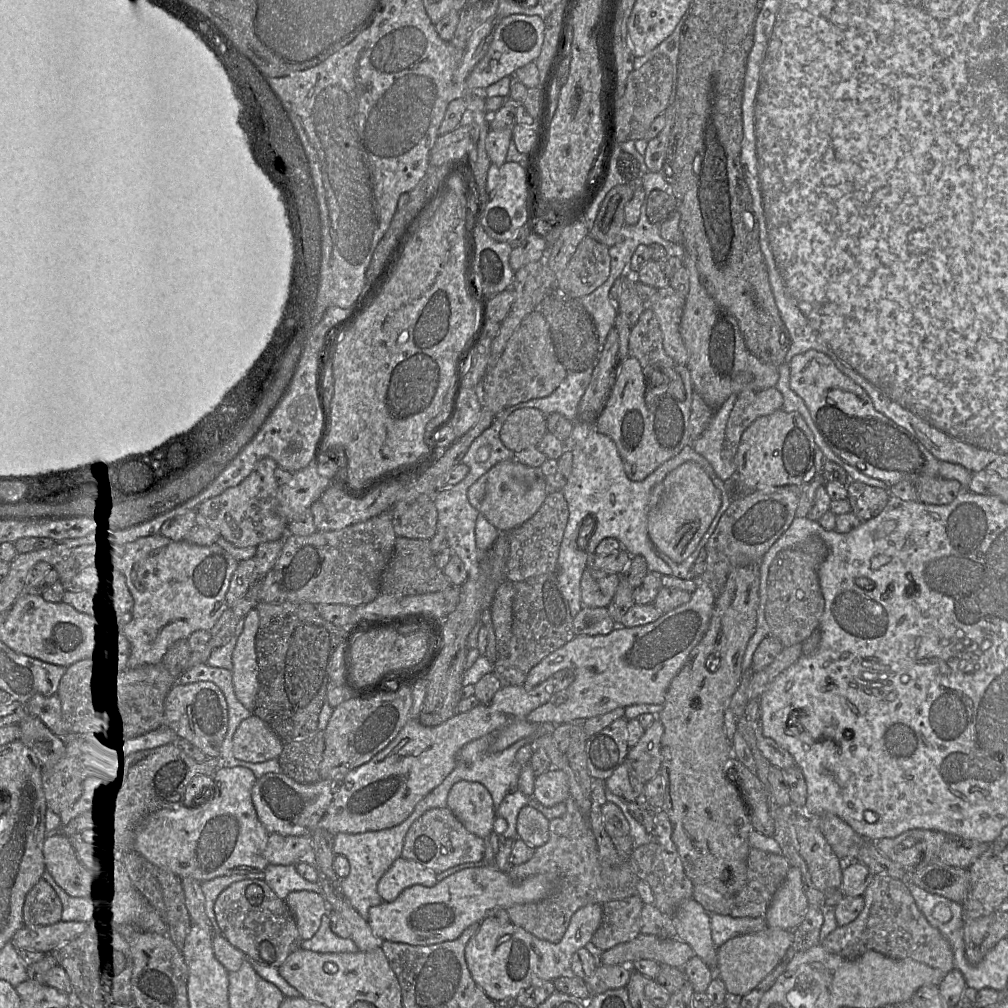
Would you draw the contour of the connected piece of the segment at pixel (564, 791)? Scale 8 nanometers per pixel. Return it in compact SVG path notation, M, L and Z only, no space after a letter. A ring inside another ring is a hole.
M551 768L536 776L533 797L546 807L565 802L570 797L566 774L562 770Z

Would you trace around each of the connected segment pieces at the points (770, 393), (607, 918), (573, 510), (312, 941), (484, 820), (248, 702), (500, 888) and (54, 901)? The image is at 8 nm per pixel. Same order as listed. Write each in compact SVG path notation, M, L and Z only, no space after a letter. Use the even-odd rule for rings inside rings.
M777 388L745 390L736 396L727 422L722 457L734 461L743 432L759 417L782 409L783 396Z
M637 889L632 896L602 904L602 920L590 942L605 951L637 937L643 905Z
M573 422L574 428L570 436L574 441L574 447L571 451L573 457L572 473L567 484L561 490L568 505L569 518L560 545L556 569L559 587L568 602L572 618L582 608L580 582L582 574L587 568L588 555L595 553L597 546L605 538L617 539L631 557L644 557L650 573L673 576L669 565L657 555L659 550L655 548L648 535L651 491L655 485L662 483L671 471L685 462L695 462L704 469L720 492L721 506L697 546L701 551L705 550L705 545L715 531L721 516L731 503L731 498L726 490L726 483L716 475L710 463L698 454L692 446L685 446L679 454L663 463L643 481L632 481L625 473L623 461L615 443L608 436L600 433L595 427L595 423ZM581 528L582 534L588 536L586 549L579 549L577 546Z
M328 912L322 917L320 927L314 936L308 940L302 940L301 948L318 953L343 953L359 950L350 938L341 938L333 933Z
M456 782L449 791L447 807L470 833L484 839L494 831L497 809L481 783Z
M252 609L244 618L243 631L237 639L232 654L232 683L239 702L253 712L258 692L258 665L255 637L259 627L259 615Z
M496 865L467 868L432 887L413 885L403 890L394 901L372 906L367 923L376 936L387 941L410 945L438 944L457 939L467 927L480 923L495 909L508 909L546 897L557 883L557 874L537 874L515 881Z
M40 879L28 892L23 906L24 926L46 926L61 920L62 902L53 887Z

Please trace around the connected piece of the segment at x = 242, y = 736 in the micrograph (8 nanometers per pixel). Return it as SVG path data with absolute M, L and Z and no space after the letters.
M255 714L244 719L232 740L232 752L237 760L251 763L277 759L284 741L273 729Z

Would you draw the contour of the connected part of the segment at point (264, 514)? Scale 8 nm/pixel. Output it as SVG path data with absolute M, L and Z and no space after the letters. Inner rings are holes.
M271 458L260 460L253 471L239 485L225 490L210 498L196 509L201 520L210 528L215 528L224 538L238 548L284 540L287 535L287 523L279 514L278 485L274 471L278 465Z

